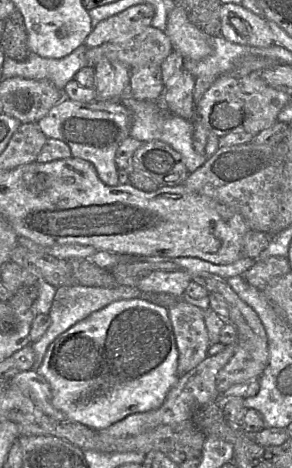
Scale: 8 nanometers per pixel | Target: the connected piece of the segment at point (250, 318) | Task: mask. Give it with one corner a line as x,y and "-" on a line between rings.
201,272
194,274
192,280
200,284
208,292
216,292
223,296
229,309
228,321
232,323
238,331
238,339
234,353
216,376
218,392
222,394
235,384
259,378
268,364
269,350
267,335
257,314
238,297
224,278
211,273

